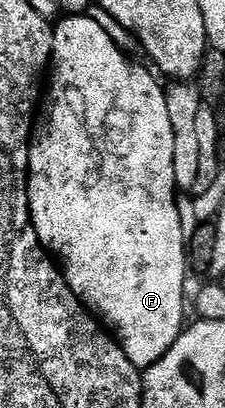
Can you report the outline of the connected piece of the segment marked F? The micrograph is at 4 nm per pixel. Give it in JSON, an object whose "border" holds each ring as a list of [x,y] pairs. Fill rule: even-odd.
{"border":[[[67,16],[58,25],[53,30],[55,39],[49,67],[51,91],[48,94],[46,91],[45,94],[47,111],[44,114],[42,111],[34,127],[27,169],[31,223],[37,232],[39,243],[57,259],[69,288],[79,297],[80,302],[110,331],[115,341],[122,346],[125,356],[129,356],[131,363],[146,368],[161,360],[185,329],[183,289],[187,286],[187,274],[189,275],[189,246],[182,238],[181,217],[175,202],[177,191],[173,180],[173,127],[169,124],[169,111],[165,108],[165,90],[162,85],[159,87],[160,79],[150,69],[147,71],[145,67],[138,66],[135,60],[119,50],[97,21],[88,16]]]}

